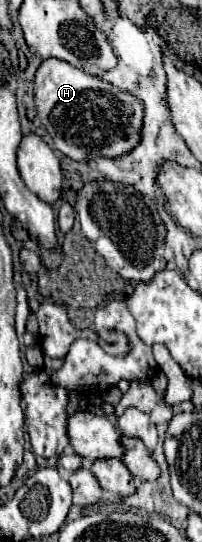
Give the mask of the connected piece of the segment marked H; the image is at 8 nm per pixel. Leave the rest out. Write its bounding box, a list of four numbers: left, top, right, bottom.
[34,59,142,161]

